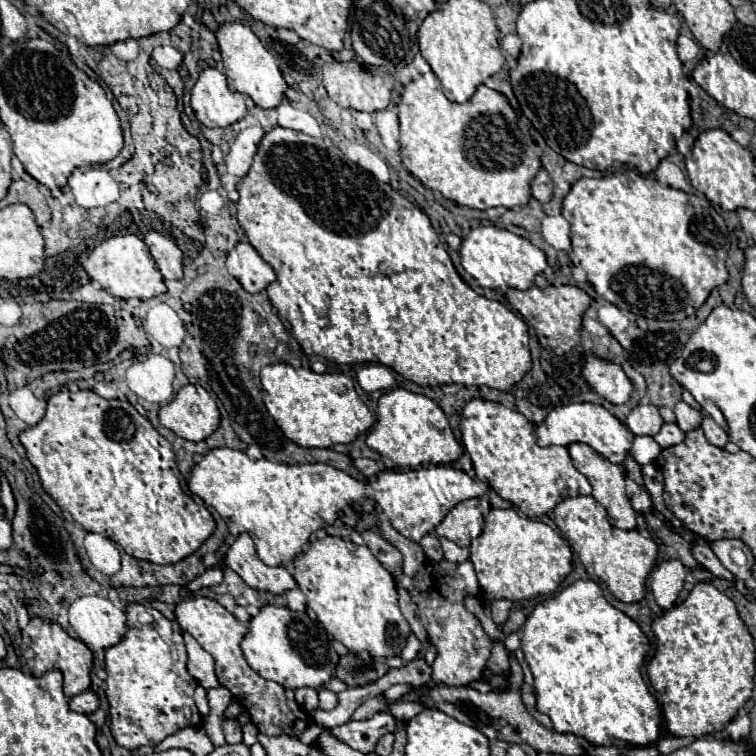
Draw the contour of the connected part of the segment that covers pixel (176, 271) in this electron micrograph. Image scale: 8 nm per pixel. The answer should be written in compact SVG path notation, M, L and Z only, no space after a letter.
M149 231L149 233L145 233L143 241L149 247L149 251L165 279L183 277L183 253L171 239L163 237L157 231Z

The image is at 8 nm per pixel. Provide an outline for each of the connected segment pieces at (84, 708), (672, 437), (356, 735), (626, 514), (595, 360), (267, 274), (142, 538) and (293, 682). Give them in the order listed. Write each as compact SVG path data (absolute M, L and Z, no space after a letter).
M87 689L87 691L71 697L71 699L69 699L69 707L71 707L73 711L77 711L77 713L89 715L89 713L97 711L97 707L99 707L99 697L97 697L91 689Z
M665 423L661 427L661 431L653 437L661 447L671 447L671 445L677 445L679 441L683 441L685 433L677 427L677 423Z
M377 713L373 719L367 721L349 721L347 725L335 727L333 735L341 741L345 741L349 747L369 755L375 751L375 743L381 735L393 733L397 727L397 721L391 713Z
M571 443L567 449L569 449L569 455L573 459L573 465L591 483L591 487L593 487L591 495L607 509L609 523L613 527L619 527L619 529L635 529L635 525L637 525L637 513L631 507L631 501L629 501L627 493L625 493L625 471L623 471L623 465L611 463L609 459L605 459L599 453L595 453L589 445L583 445L583 443Z
M595 355L587 357L585 367L583 367L583 377L591 385L593 391L597 391L603 399L615 405L627 403L633 391L629 377L623 373L619 365L603 361Z
M239 241L227 255L227 271L247 289L249 293L263 291L275 281L273 267L253 249L251 243Z
M67 389L55 393L47 401L45 417L19 435L27 459L39 473L43 489L57 505L73 515L85 531L101 533L123 547L125 553L155 565L177 563L195 553L201 543L215 531L215 521L205 505L197 505L187 497L175 477L175 453L171 443L159 435L147 417L119 399L103 399L93 391L71 393Z
M265 605L257 617L251 619L249 633L241 643L243 655L253 671L263 679L275 681L285 689L321 689L335 677L339 655L335 653L329 635L307 613L295 613L287 607Z

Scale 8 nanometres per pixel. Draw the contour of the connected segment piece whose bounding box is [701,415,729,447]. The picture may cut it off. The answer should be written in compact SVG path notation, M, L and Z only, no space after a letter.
M705 415L703 417L703 423L701 423L701 427L703 427L703 431L705 431L705 437L707 437L707 441L709 443L713 443L713 445L717 445L717 447L725 447L727 443L729 443L729 437L727 437L727 433L709 417L709 415Z

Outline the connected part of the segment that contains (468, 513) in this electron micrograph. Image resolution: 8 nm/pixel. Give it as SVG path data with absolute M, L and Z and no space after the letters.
M467 499L457 503L445 519L435 527L439 537L447 537L461 547L469 547L469 543L479 537L483 531L483 515L479 511L479 499Z

